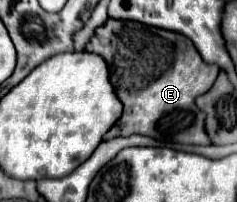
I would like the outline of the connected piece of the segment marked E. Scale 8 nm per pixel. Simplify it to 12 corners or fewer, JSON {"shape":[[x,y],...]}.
{"shape":[[109,18],[123,116],[105,138],[211,144],[195,98],[219,68],[191,40]]}

